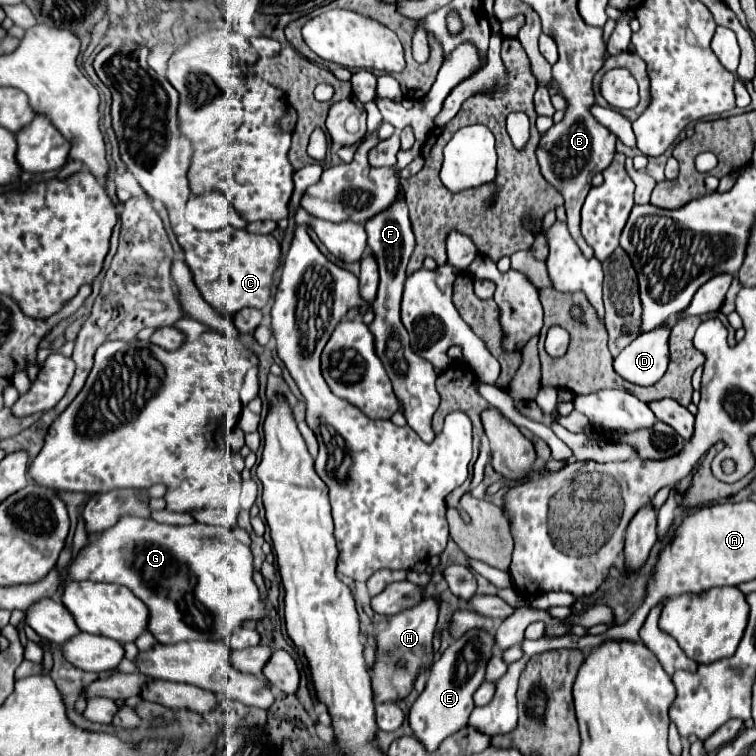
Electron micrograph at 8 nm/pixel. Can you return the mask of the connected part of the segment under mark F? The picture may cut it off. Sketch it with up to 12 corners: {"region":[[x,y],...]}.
{"region":[[405,199],[369,219],[369,325],[409,427],[435,439],[437,373],[413,353],[401,293],[415,249]]}

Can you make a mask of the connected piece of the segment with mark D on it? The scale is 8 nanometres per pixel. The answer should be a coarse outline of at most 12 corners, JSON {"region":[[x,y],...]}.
{"region":[[663,327],[641,335],[613,359],[635,385],[657,383],[669,363]]}

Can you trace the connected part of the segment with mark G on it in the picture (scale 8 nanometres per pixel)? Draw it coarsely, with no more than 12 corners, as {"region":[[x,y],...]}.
{"region":[[123,517],[69,581],[117,583],[159,643],[269,613],[223,527]]}

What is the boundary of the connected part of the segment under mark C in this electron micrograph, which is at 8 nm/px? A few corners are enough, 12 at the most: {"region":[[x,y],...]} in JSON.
{"region":[[168,208],[201,297],[233,319],[273,301],[273,235],[197,231]]}

